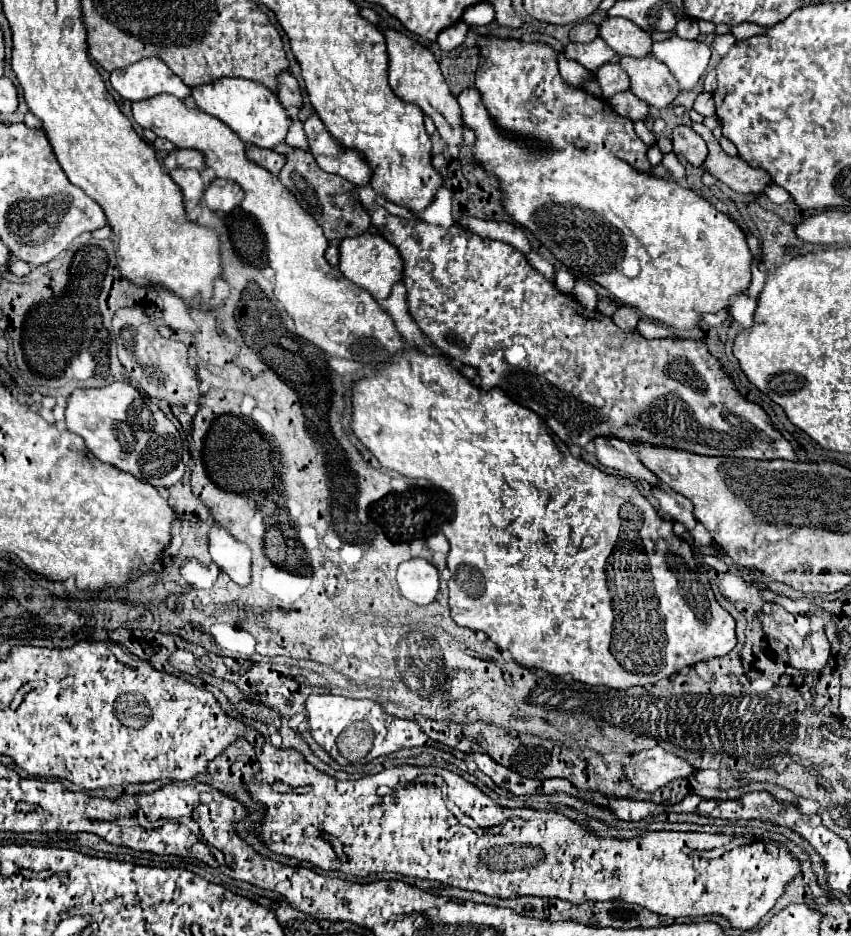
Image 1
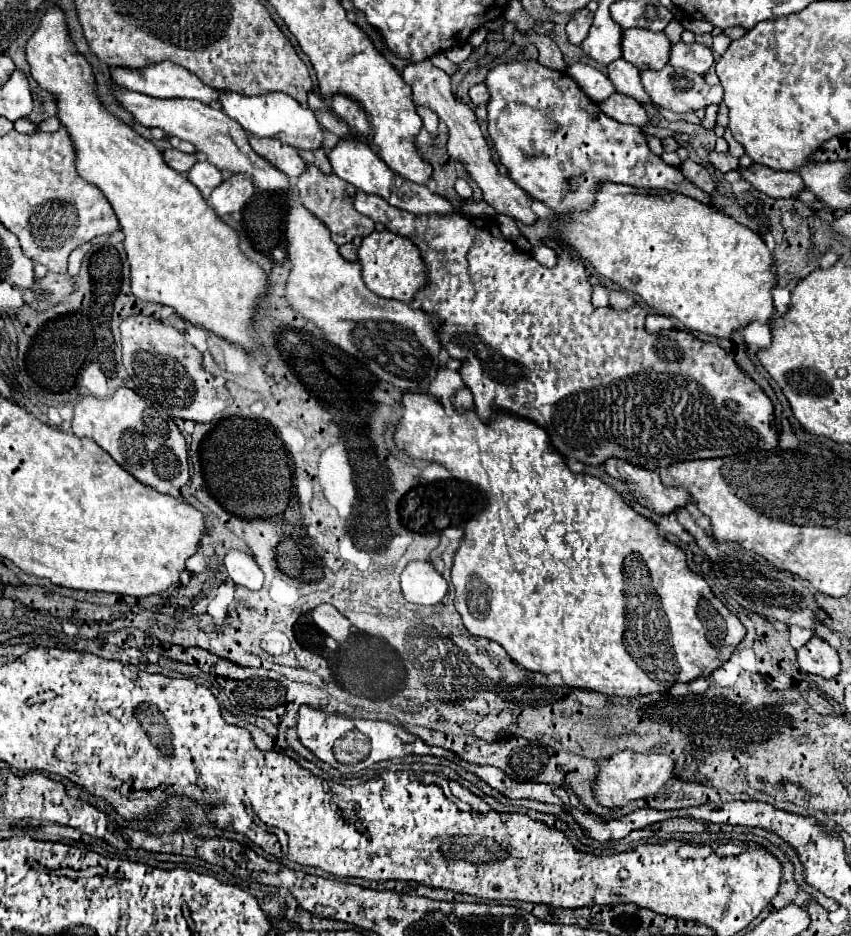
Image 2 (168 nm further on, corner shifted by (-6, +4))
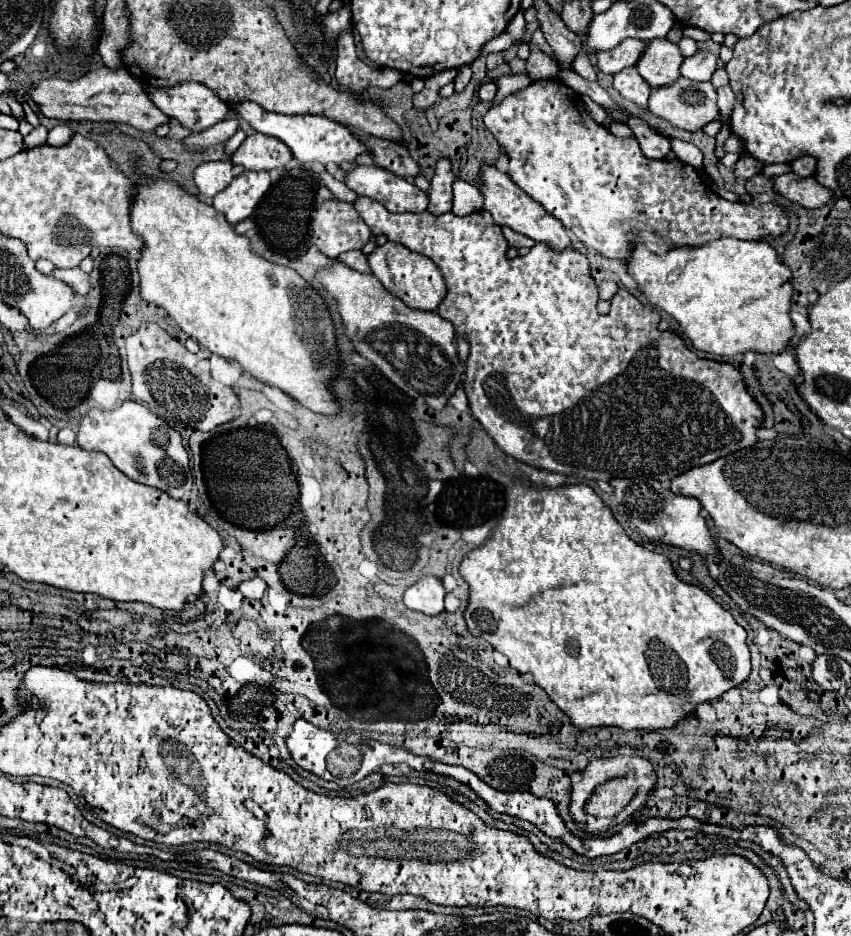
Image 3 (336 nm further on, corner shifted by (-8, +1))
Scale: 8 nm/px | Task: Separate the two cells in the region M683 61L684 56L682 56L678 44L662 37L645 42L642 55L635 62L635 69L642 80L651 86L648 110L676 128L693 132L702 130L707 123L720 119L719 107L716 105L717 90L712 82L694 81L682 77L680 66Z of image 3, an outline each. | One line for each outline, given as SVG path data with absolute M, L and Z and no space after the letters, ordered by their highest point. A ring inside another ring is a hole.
M662 37L645 42L642 55L635 62L635 69L651 88L663 87L671 85L681 76L683 61L678 44Z
M680 76L671 85L651 88L647 108L653 115L676 128L688 132L698 131L707 123L720 119L716 91L712 82L694 81Z

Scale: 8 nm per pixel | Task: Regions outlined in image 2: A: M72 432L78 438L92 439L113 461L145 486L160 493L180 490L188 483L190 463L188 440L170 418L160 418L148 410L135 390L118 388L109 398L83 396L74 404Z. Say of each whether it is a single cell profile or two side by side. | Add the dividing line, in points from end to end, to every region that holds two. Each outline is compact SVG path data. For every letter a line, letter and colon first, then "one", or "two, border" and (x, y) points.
A: one

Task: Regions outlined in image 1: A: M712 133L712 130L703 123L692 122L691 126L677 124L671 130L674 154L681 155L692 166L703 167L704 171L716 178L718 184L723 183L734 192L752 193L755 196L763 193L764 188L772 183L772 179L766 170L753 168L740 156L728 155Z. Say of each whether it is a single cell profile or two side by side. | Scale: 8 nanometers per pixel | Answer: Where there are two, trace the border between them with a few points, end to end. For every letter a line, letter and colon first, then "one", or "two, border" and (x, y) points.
A: two, border (690, 127), (700, 136), (707, 148), (702, 166)

